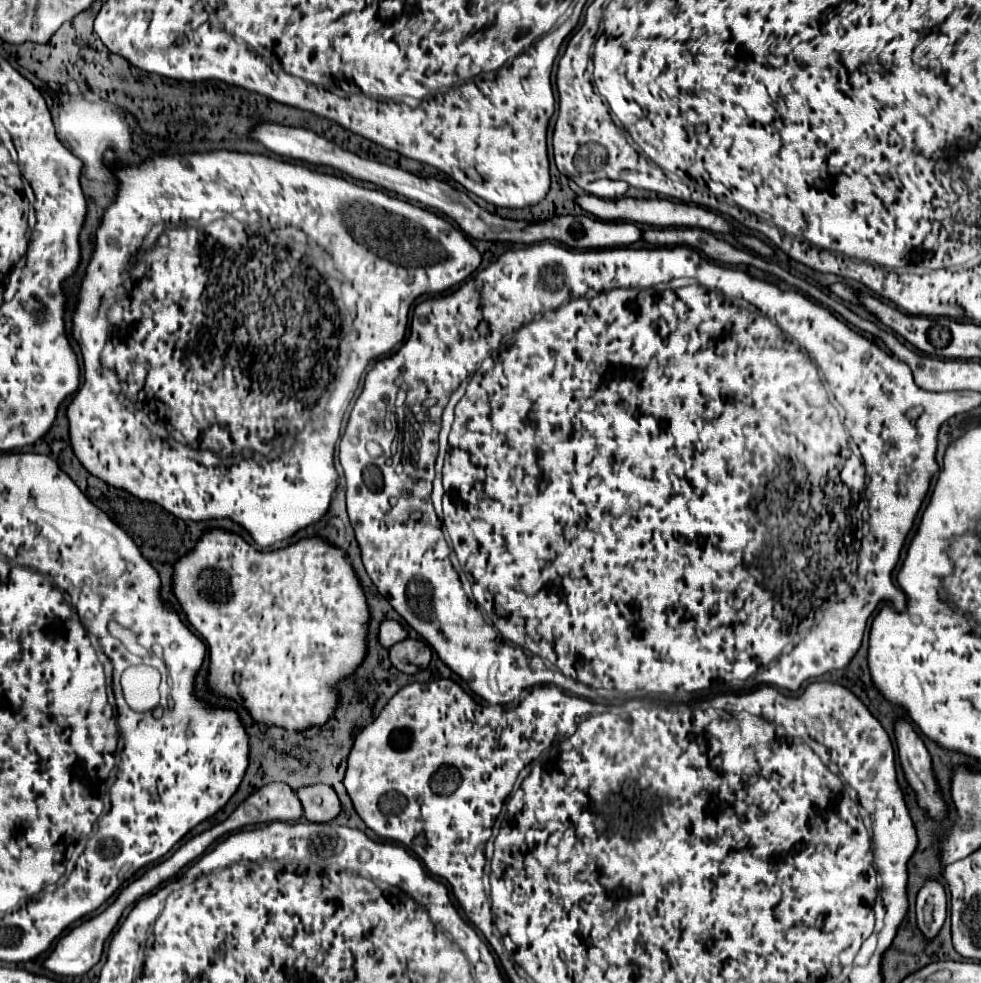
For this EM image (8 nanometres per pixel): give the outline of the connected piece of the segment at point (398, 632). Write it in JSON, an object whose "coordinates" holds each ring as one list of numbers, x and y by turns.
{"coordinates":[[384,620,380,624,378,638,380,638,380,644,384,648,390,648,390,646,394,646,394,642,406,640,408,638,408,632,406,632,406,628,400,622,396,622,396,620]]}

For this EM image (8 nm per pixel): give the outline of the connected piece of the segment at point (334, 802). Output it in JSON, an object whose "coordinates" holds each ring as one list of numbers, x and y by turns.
{"coordinates":[[314,784,298,790,298,798,304,806,304,816,310,822,330,822,342,812,342,804,334,788,326,784]]}

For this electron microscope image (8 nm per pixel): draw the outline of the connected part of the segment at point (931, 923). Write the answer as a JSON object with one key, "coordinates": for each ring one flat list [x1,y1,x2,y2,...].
{"coordinates":[[928,878,916,898,918,928,924,936,934,938,946,918,946,886,936,878]]}

